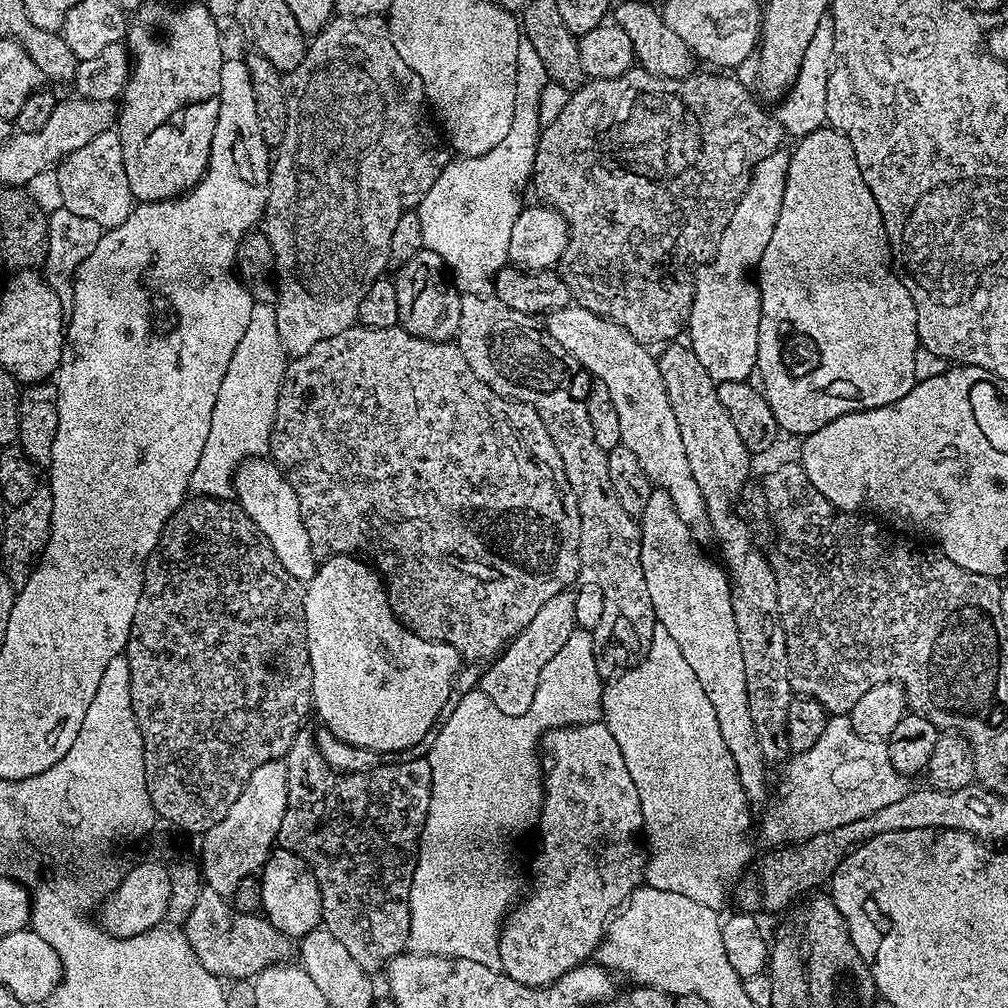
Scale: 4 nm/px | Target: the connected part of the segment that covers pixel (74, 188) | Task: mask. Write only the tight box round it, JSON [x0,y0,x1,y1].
[56,130,134,229]

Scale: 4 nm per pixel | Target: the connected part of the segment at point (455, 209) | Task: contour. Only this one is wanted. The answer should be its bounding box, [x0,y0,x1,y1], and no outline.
[420,35,549,296]

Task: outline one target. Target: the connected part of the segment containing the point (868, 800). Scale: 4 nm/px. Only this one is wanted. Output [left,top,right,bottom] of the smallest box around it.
[764,715,906,842]

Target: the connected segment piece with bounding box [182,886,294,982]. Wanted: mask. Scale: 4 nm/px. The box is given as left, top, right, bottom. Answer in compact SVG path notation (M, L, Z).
M207 886L201 887L198 903L194 905L194 910L190 910L190 918L186 918L182 931L184 937L190 942L198 962L202 962L202 966L206 966L206 970L210 970L210 974L228 982L255 978L258 973L269 968L271 964L285 963L291 957L288 955L291 952L293 955L294 952L293 941L281 934L263 915L236 911L225 897L218 894L218 890L210 890Z

